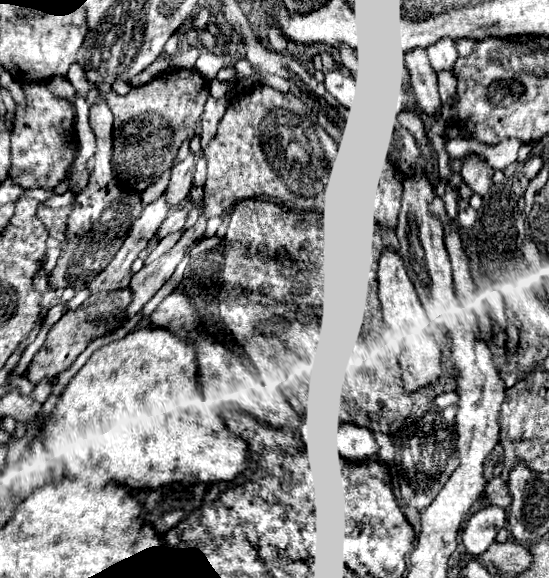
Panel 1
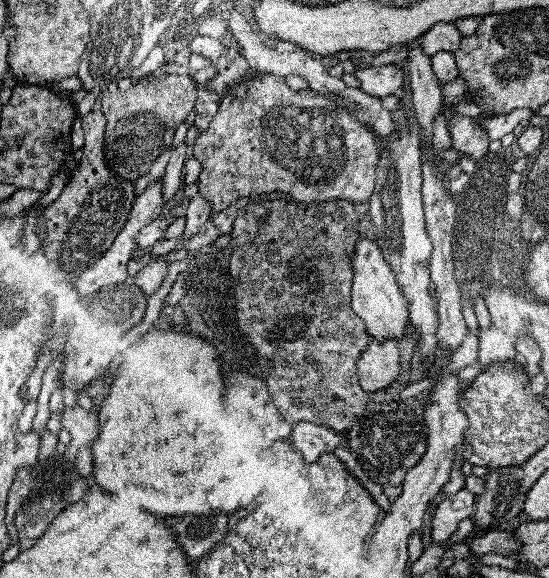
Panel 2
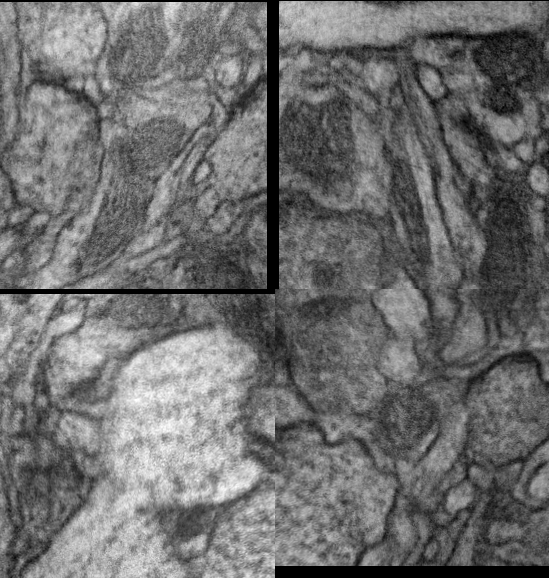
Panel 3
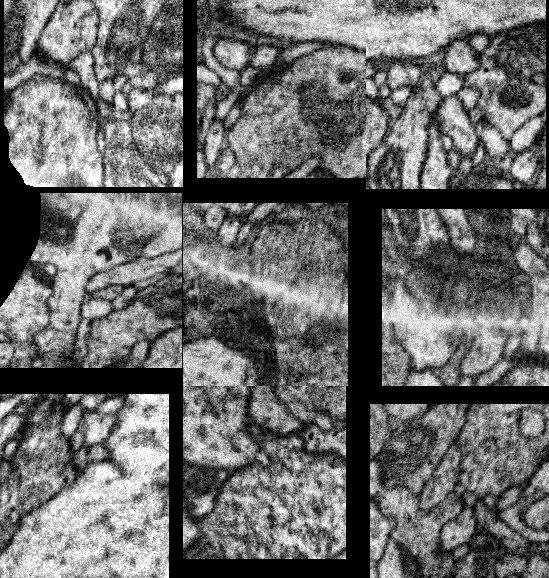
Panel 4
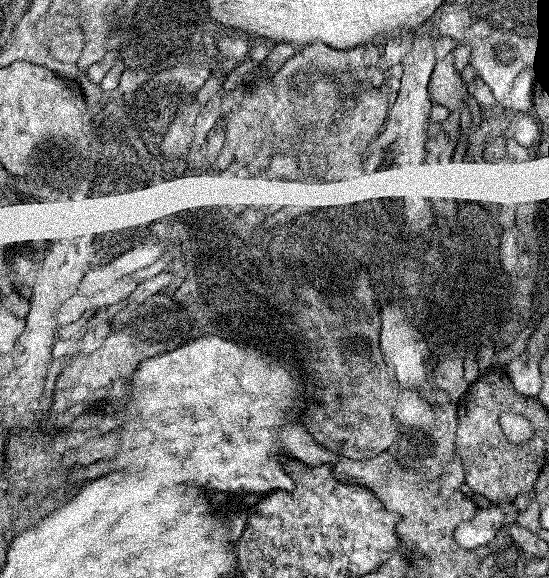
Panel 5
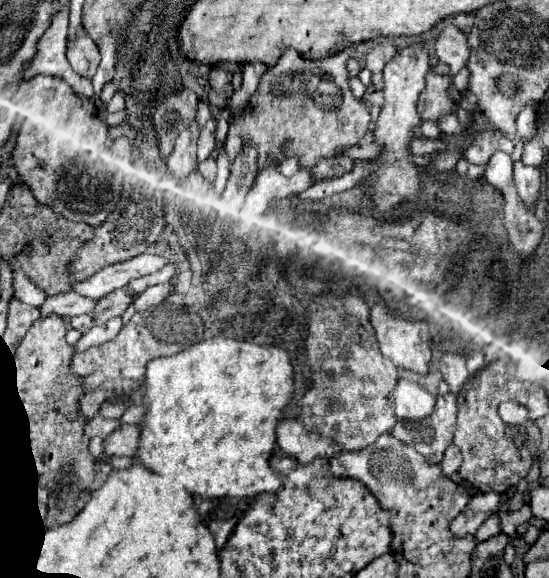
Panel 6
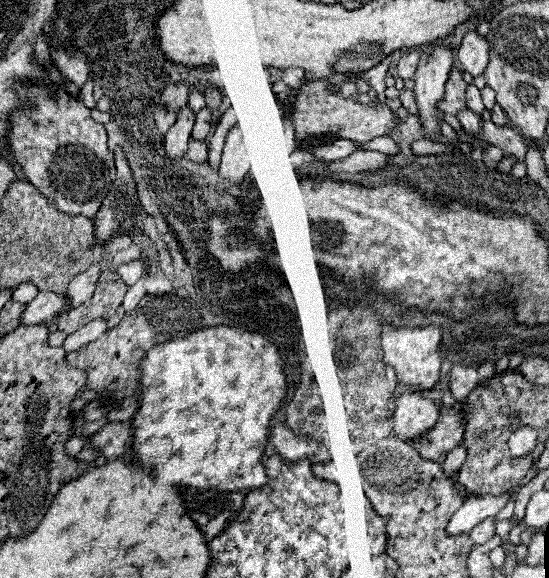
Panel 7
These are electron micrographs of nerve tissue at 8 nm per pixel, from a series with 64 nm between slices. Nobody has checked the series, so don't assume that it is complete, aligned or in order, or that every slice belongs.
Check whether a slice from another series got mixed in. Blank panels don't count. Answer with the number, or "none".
none

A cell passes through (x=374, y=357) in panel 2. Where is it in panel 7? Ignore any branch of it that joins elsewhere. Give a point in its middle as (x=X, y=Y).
(x=414, y=416)

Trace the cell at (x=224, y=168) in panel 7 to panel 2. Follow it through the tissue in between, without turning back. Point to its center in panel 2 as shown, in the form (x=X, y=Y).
(x=199, y=212)

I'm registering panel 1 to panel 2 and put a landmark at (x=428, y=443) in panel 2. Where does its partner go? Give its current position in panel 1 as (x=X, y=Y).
(x=465, y=454)

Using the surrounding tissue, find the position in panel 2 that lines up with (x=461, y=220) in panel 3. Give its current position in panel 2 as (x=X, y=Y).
(x=439, y=187)

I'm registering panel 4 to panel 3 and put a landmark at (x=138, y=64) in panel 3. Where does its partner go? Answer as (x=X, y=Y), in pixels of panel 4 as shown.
(x=126, y=50)

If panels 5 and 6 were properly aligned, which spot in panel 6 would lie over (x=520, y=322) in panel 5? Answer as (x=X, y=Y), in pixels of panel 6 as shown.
(x=519, y=305)

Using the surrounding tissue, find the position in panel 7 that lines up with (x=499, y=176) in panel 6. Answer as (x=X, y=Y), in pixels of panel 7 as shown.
(x=537, y=183)

